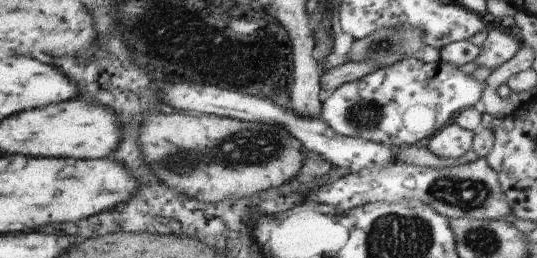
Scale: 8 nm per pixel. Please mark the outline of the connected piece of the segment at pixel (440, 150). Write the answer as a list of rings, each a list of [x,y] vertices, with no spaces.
[[[453,120],[423,143],[436,158],[460,158],[471,150],[473,132],[460,128]]]

